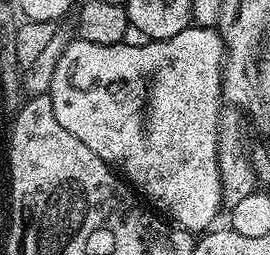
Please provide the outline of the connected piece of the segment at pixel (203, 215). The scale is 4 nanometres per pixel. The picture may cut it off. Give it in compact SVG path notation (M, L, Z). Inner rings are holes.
M188 27L167 41L148 40L145 47L129 47L122 43L102 45L78 39L68 40L64 44L59 58L55 61L49 96L53 103L53 115L57 115L57 123L61 123L61 127L65 127L65 131L69 131L69 135L77 135L77 139L81 139L81 143L85 143L85 147L89 147L89 151L93 151L112 169L122 174L127 184L138 190L160 214L166 215L180 229L185 229L192 235L199 235L210 230L216 224L215 216L219 213L219 207L221 208L224 204L223 185L218 167L218 125L221 112L219 103L221 104L223 96L222 74L225 66L225 50L222 37L214 28L211 28L212 30L195 28Z

